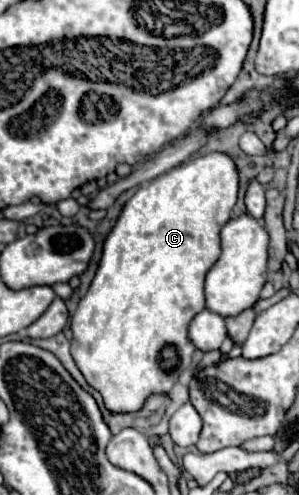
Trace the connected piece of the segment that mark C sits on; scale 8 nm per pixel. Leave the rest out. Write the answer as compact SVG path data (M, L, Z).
M210 152L210 154L198 156L192 162L178 164L172 170L164 172L162 176L156 176L148 184L140 186L138 192L124 204L124 208L122 208L122 212L116 220L116 226L106 236L106 242L104 242L104 248L102 248L102 258L100 258L98 270L94 274L94 280L92 280L86 296L78 302L78 308L76 308L76 312L70 320L70 328L72 328L72 334L74 334L70 350L72 350L74 362L80 368L80 372L84 374L84 378L88 380L88 384L94 386L102 394L104 404L110 412L136 412L136 410L140 410L144 400L150 394L166 394L172 388L172 384L178 380L182 370L192 364L192 352L196 348L188 340L188 334L186 334L188 324L200 310L204 310L204 276L212 268L216 258L220 256L220 228L230 220L236 200L238 200L238 168L236 168L236 162L226 152Z

